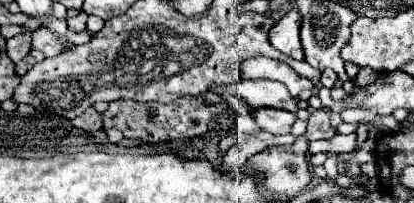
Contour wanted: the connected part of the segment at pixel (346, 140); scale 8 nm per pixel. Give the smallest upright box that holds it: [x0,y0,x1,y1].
[309,134,357,154]

